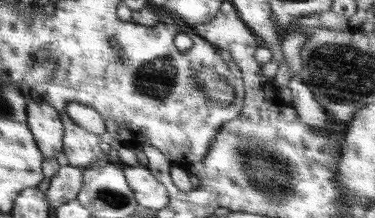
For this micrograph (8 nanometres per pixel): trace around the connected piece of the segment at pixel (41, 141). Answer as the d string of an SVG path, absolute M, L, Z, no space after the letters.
M39 99L28 104L28 128L44 158L62 151L62 117L54 107Z

